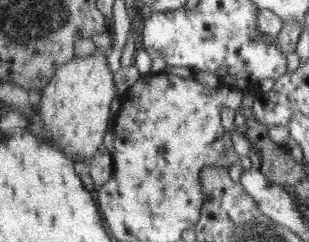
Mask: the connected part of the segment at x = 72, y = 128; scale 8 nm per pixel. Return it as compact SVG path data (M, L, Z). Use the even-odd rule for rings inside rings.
M96 47L95 53L90 57L77 57L72 54L72 59L62 64L42 89L42 97L35 101L35 111L39 114L45 138L48 143L60 148L66 155L75 160L85 157L90 162L92 157L99 152L103 143L103 136L111 125L111 102L115 98L115 83L113 72L108 65L108 52L106 56Z

